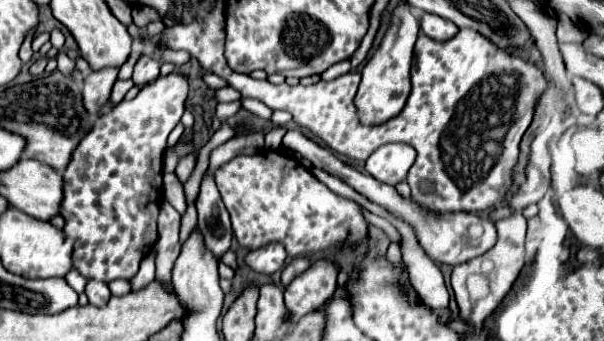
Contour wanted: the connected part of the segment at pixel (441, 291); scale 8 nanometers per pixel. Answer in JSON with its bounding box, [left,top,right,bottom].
[366,213,450,309]

